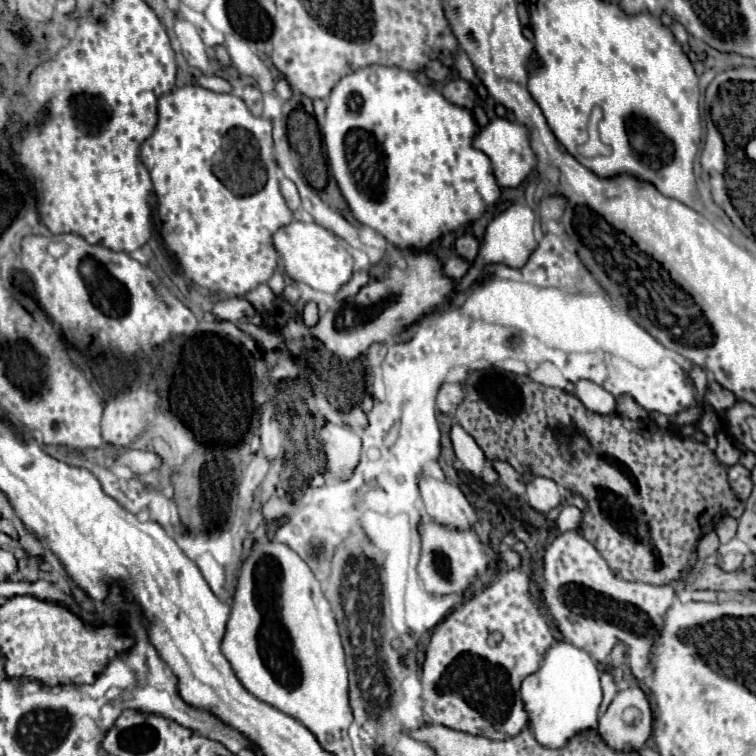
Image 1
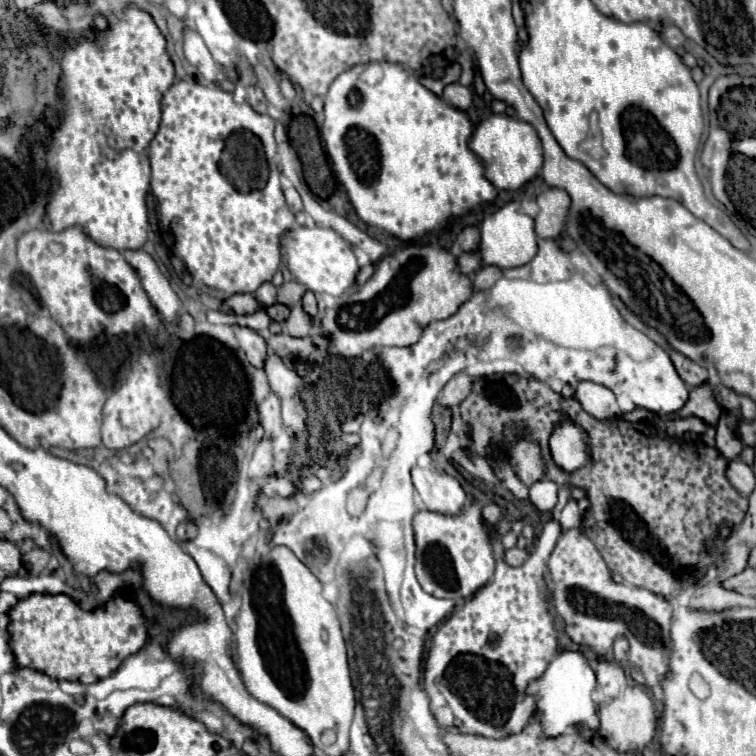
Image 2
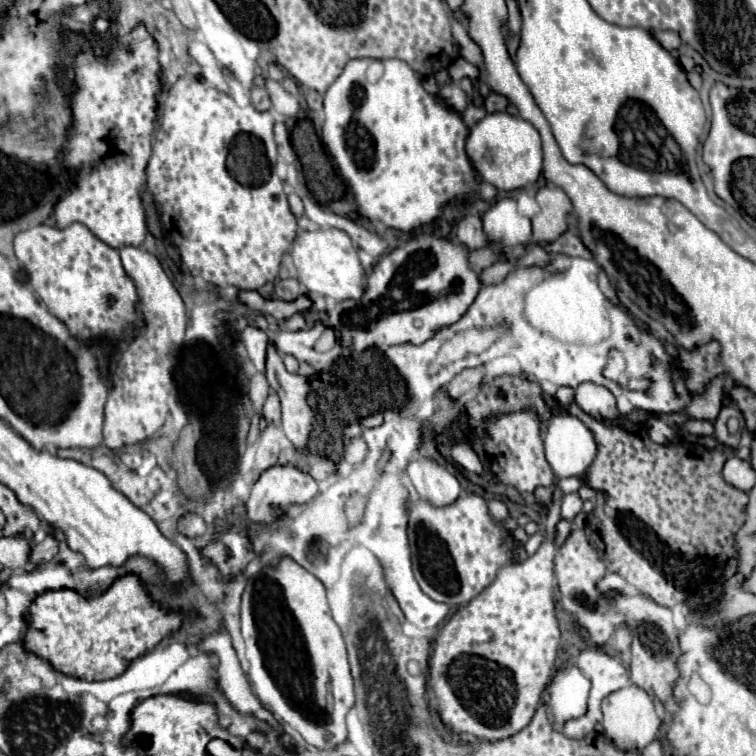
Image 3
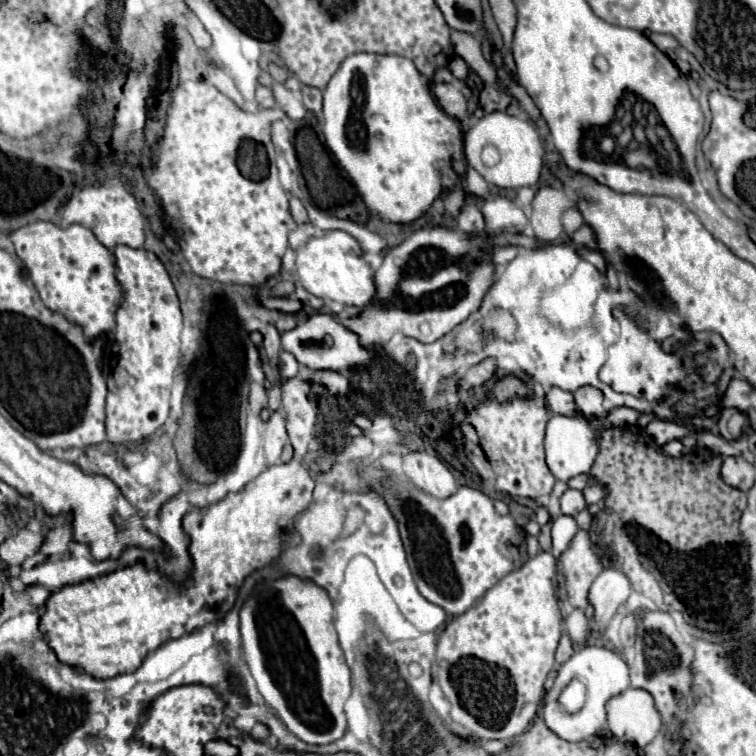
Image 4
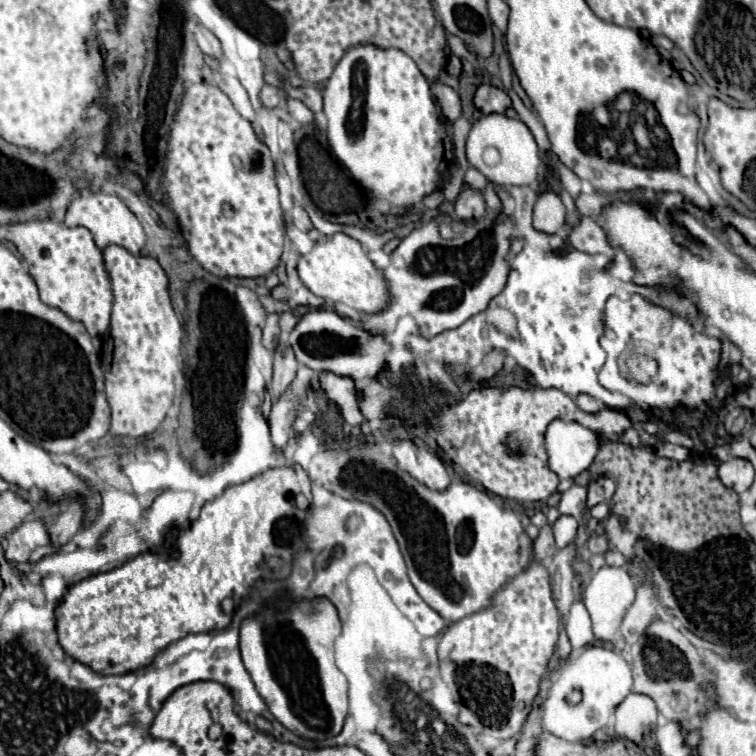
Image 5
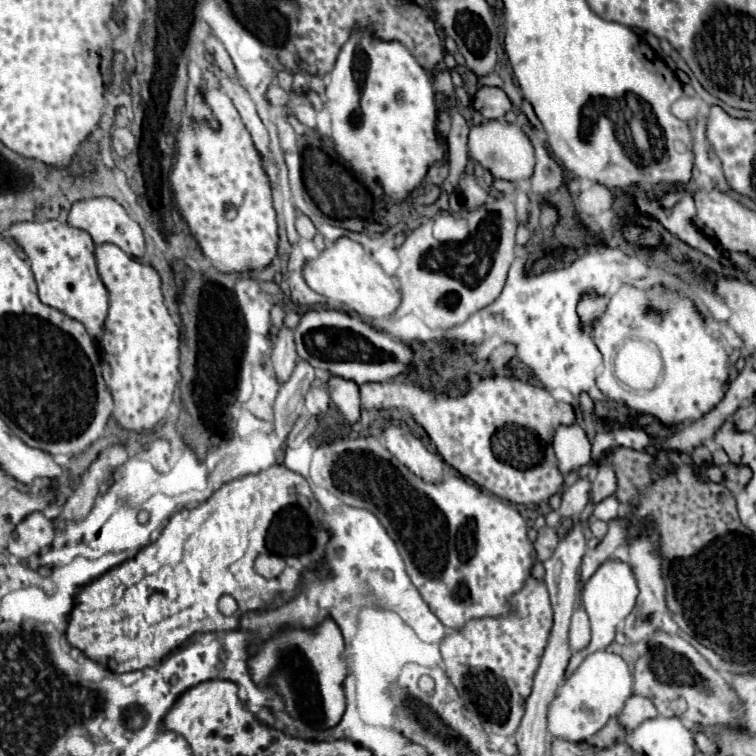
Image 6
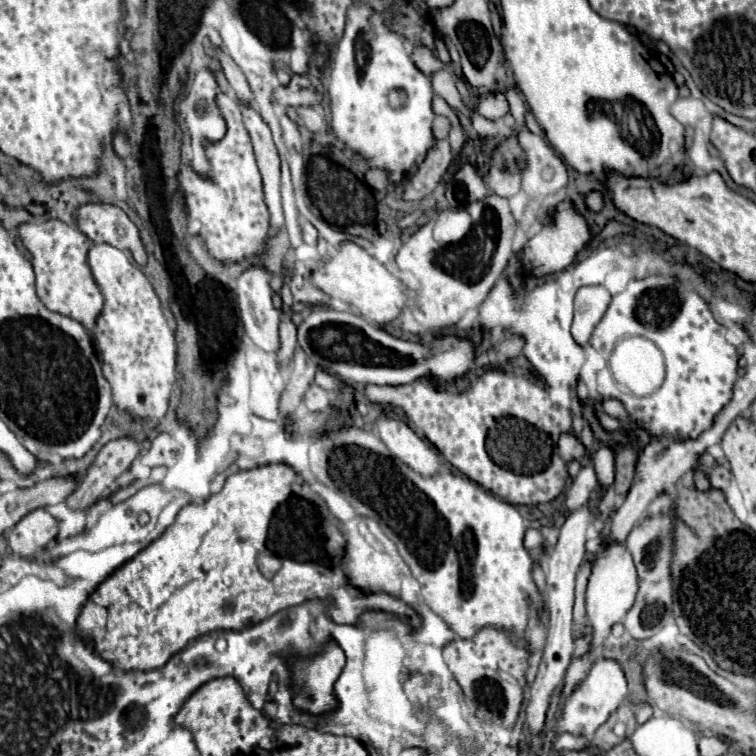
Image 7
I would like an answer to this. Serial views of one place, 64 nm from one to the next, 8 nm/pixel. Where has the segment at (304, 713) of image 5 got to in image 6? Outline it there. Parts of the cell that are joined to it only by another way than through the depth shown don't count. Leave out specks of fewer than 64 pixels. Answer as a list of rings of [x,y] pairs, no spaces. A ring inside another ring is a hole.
[[[334,620],[322,622],[312,632],[284,630],[278,636],[270,638],[262,646],[262,650],[254,658],[250,658],[250,674],[260,686],[264,686],[266,680],[272,680],[278,686],[278,692],[284,696],[286,710],[290,716],[310,722],[310,726],[316,730],[328,730],[340,722],[344,708],[346,708],[346,698],[344,698],[344,690],[342,690],[342,680],[346,678],[346,664],[342,660],[342,652],[344,652],[344,638],[342,638],[338,626],[334,624]]]

